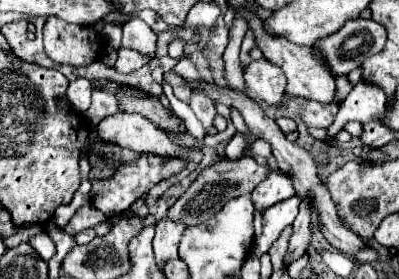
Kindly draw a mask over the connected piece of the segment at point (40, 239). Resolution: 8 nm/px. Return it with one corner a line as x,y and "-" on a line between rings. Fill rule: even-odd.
46,232
36,234
36,236
30,240
30,244
32,244
34,250
38,250
38,254
42,256
42,260
46,260
46,262
56,254
56,244
52,242
52,238
50,238

